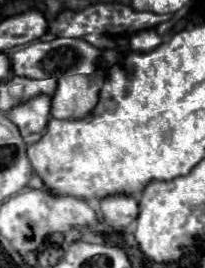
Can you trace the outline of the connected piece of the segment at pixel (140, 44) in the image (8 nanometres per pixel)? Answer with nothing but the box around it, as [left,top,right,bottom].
[129,29,161,53]

